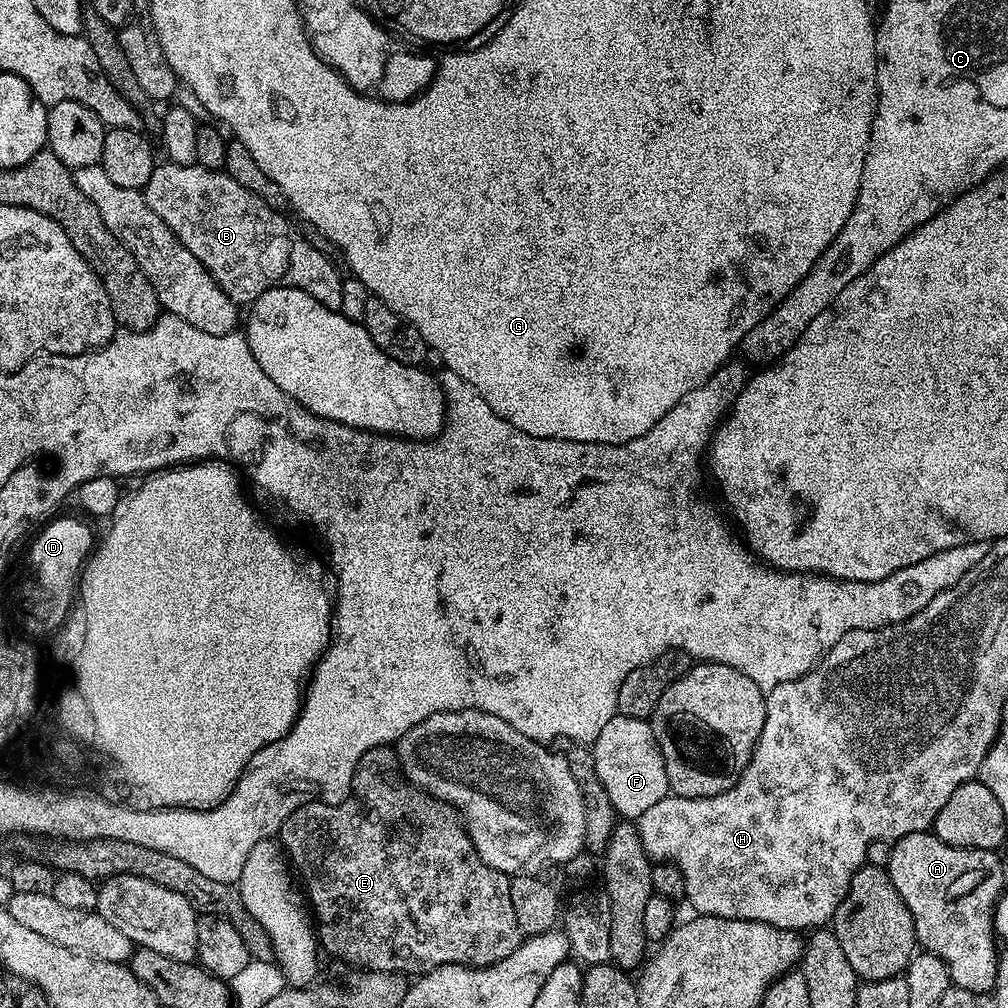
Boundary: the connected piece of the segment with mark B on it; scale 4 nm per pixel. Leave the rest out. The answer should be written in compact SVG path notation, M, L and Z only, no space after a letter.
M157 163L150 174L150 182L142 189L146 202L166 226L184 243L186 250L202 262L202 266L215 278L219 286L237 306L257 300L271 288L301 288L322 306L339 310L342 306L344 280L340 272L284 217L283 211L272 208L258 194L238 186L227 172L206 169L198 163Z

